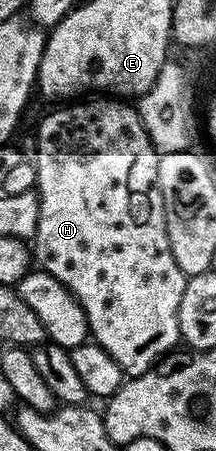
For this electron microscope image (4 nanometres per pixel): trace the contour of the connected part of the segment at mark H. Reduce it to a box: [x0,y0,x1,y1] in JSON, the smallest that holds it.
[31,97,187,377]

